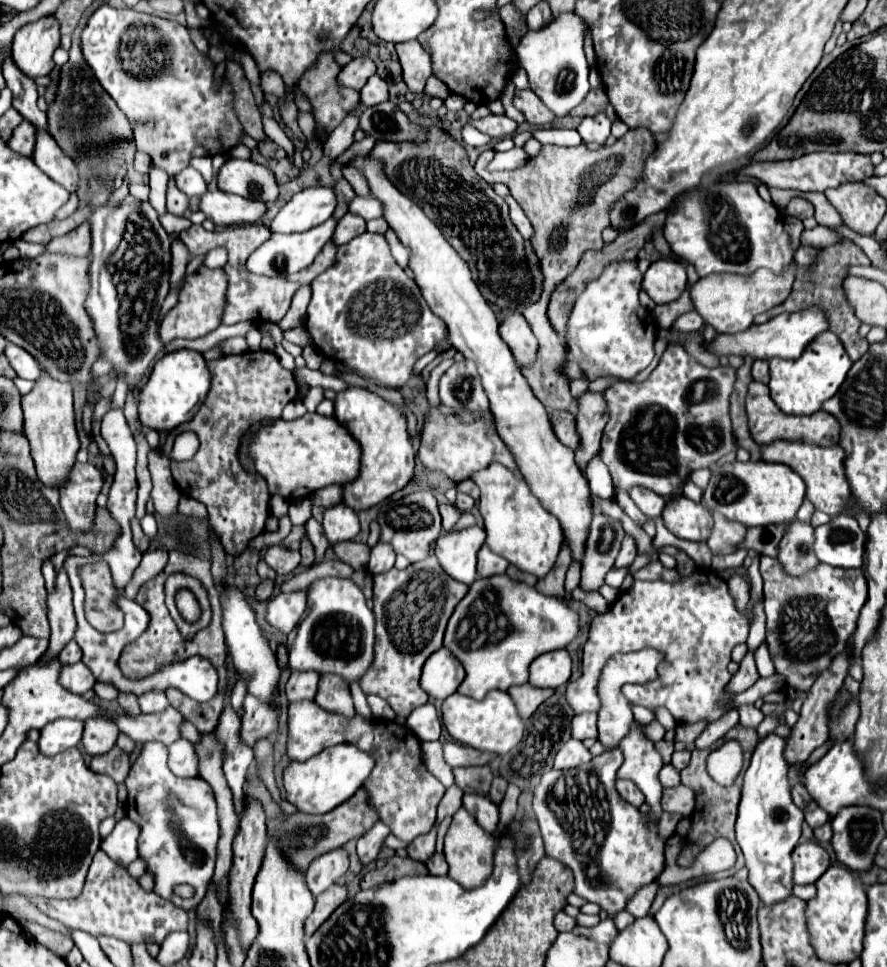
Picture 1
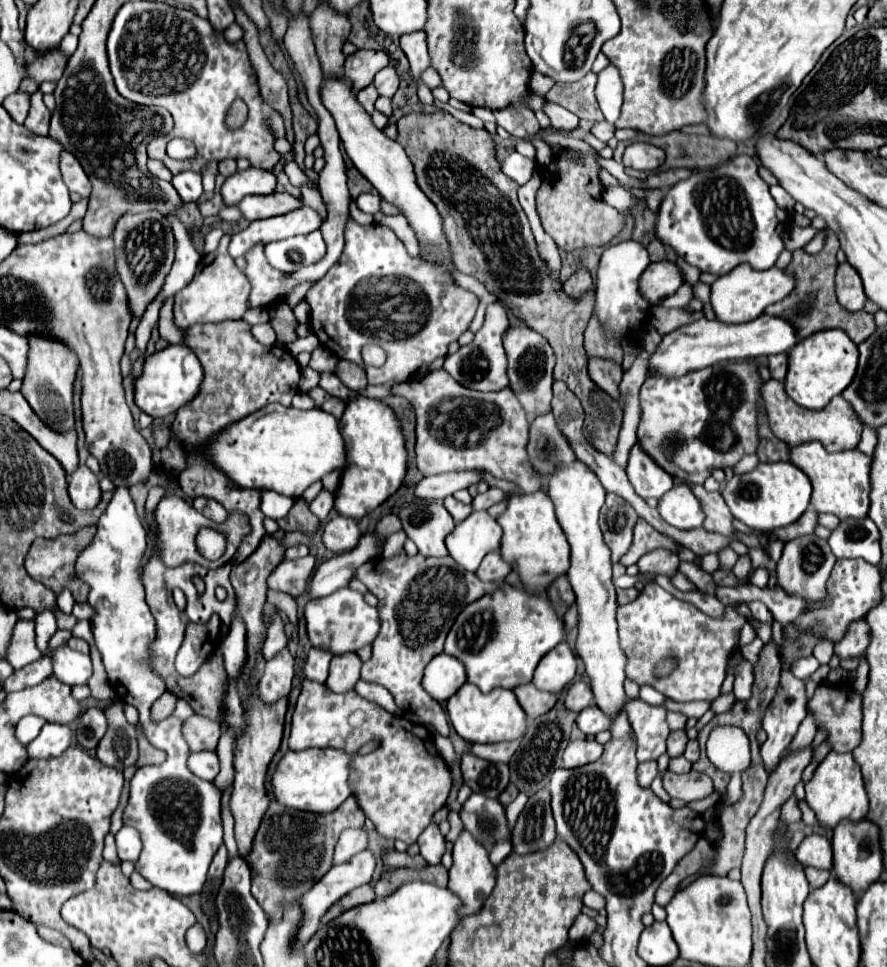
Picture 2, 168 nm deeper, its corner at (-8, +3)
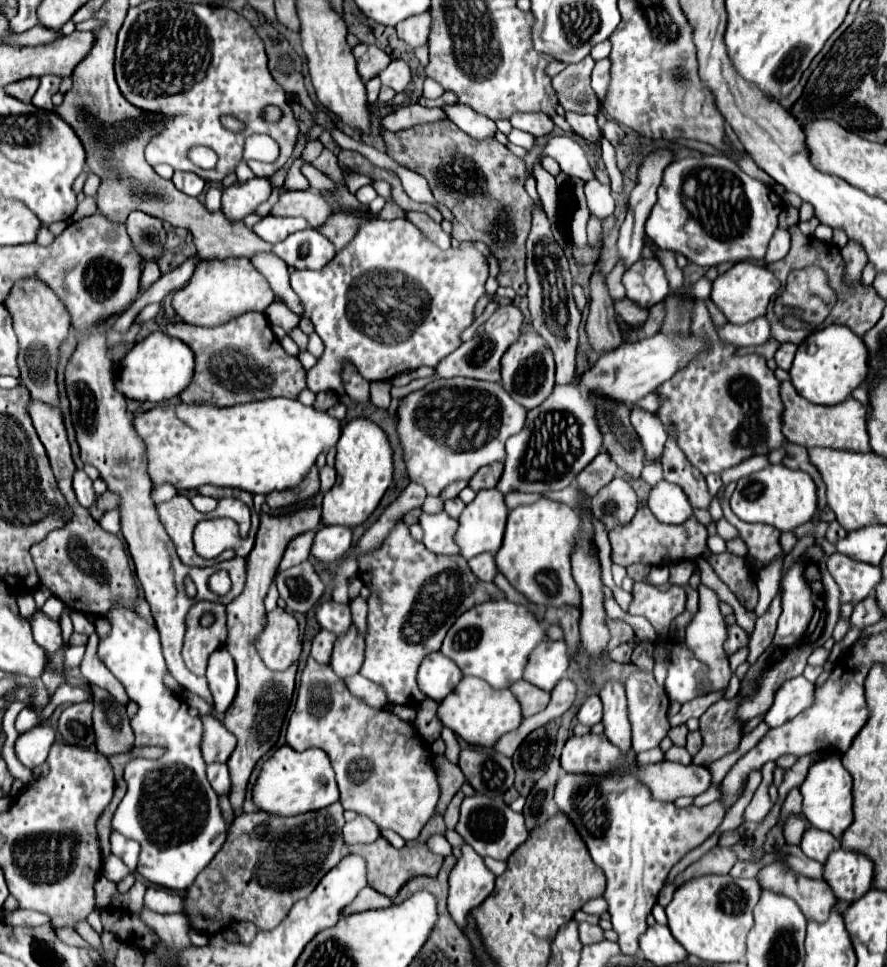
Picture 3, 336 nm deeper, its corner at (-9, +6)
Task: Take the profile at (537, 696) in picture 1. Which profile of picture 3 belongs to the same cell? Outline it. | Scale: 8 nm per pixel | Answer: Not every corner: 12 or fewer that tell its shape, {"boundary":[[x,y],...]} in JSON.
{"boundary":[[517,680],[509,690],[523,718],[541,712],[549,692]]}

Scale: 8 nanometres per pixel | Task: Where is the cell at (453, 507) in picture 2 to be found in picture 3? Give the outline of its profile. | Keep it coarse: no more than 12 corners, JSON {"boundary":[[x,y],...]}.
{"boundary":[[461,498],[445,502],[445,512],[451,518],[459,518],[465,504]]}

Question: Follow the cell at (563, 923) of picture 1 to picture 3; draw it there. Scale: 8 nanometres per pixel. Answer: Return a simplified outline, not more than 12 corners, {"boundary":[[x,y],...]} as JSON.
{"boundary":[[579,924],[579,938],[583,946],[605,940],[599,926]]}

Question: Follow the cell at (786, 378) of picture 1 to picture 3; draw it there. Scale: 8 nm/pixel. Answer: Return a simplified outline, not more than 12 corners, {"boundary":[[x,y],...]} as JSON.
{"boundary":[[831,324],[799,344],[789,370],[809,402],[835,406],[869,372],[851,328]]}

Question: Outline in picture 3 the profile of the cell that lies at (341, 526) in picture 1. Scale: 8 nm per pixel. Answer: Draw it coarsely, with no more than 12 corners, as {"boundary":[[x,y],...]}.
{"boundary":[[325,526],[315,534],[311,556],[331,564],[351,546],[351,530]]}

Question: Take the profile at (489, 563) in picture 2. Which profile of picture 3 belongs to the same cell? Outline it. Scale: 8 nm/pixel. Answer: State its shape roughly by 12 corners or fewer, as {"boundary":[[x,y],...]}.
{"boundary":[[493,554],[473,556],[469,568],[479,580],[493,582],[497,572]]}

